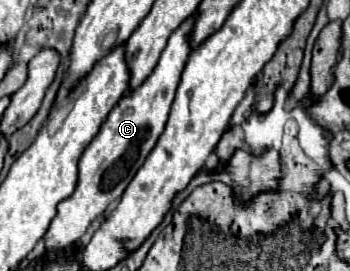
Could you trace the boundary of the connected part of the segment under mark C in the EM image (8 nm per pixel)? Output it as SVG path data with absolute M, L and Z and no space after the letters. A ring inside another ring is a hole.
M188 16L168 38L168 44L152 70L152 74L136 88L130 88L118 104L110 110L106 122L102 124L100 132L94 136L86 152L82 154L78 162L80 178L74 194L58 204L58 214L52 220L44 240L46 240L46 254L52 250L62 250L66 246L74 246L74 242L80 240L80 236L86 232L86 228L96 220L98 214L102 214L110 202L116 202L122 198L122 192L126 190L126 184L134 178L134 172L144 164L146 156L152 152L154 144L158 142L160 134L164 132L170 106L174 102L174 94L178 88L178 80L182 74L182 68L186 66L186 60L192 52L190 46L190 34L194 30L196 16Z

